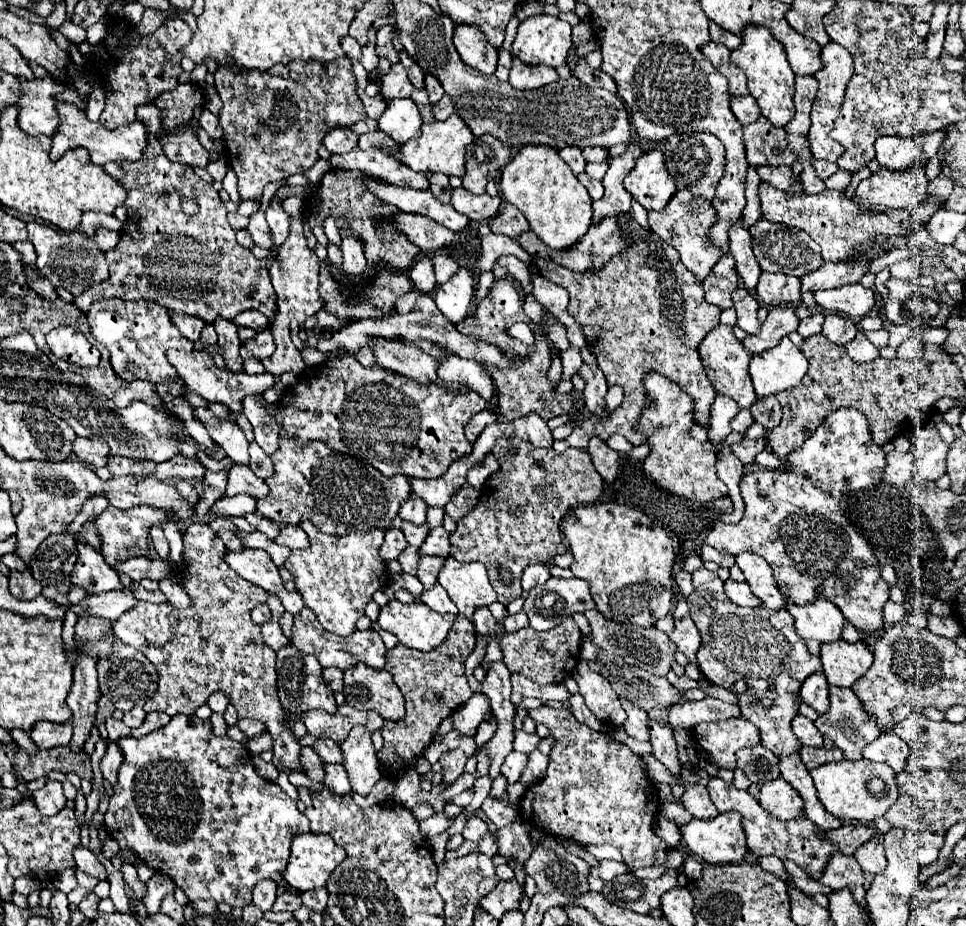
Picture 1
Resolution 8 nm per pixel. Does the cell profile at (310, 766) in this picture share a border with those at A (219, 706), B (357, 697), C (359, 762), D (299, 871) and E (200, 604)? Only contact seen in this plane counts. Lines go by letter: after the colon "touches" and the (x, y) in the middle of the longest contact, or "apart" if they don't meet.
A: apart
B: apart
C: apart
D: apart
E: touches (300, 762)

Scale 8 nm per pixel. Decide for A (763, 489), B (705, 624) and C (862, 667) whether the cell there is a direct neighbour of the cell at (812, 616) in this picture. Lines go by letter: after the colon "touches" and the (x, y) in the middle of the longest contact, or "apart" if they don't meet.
A: touches (823, 599)
B: touches (794, 626)
C: touches (830, 642)

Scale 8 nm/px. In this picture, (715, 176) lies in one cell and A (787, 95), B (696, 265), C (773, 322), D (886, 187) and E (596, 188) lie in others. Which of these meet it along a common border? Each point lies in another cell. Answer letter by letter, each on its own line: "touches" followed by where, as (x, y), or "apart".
A: apart
B: touches (694, 193)
C: apart
D: apart
E: apart

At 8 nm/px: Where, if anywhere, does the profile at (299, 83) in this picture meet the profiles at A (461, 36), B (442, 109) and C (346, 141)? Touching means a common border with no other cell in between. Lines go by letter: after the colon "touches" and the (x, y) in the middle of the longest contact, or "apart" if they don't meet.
A: apart
B: apart
C: touches (331, 130)

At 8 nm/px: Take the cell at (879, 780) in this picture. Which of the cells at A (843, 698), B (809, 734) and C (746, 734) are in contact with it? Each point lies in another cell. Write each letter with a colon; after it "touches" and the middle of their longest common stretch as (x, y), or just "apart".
A: touches (852, 760)
B: apart
C: apart

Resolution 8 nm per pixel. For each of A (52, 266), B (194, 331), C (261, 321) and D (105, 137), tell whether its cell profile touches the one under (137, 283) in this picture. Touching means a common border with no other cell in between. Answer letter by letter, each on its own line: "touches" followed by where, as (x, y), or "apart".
A: touches (100, 281)
B: touches (188, 314)
C: touches (254, 309)
D: touches (142, 155)

